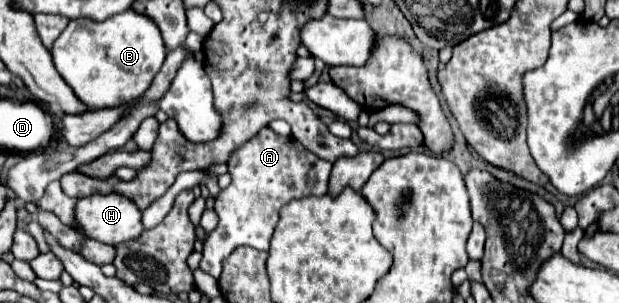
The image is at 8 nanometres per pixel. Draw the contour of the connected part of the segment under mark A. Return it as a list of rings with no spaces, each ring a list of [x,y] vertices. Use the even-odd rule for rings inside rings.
[[[263,127],[253,139],[249,139],[243,147],[235,151],[229,159],[229,173],[233,177],[231,185],[223,191],[219,191],[217,201],[215,201],[215,211],[219,215],[219,225],[215,231],[211,231],[209,239],[203,245],[203,259],[201,259],[201,269],[213,277],[221,275],[221,263],[223,259],[239,245],[249,245],[261,251],[269,251],[269,241],[273,237],[275,225],[279,221],[279,209],[287,205],[295,197],[307,197],[307,195],[325,195],[327,185],[329,185],[329,173],[331,173],[331,163],[317,157],[315,153],[307,151],[295,137],[281,137],[275,135],[269,127]]]

